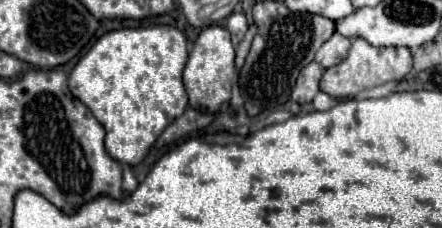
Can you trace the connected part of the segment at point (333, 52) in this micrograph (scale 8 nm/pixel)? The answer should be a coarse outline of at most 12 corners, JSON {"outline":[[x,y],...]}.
{"outline":[[333,34],[315,54],[323,68],[347,58],[351,40]]}

